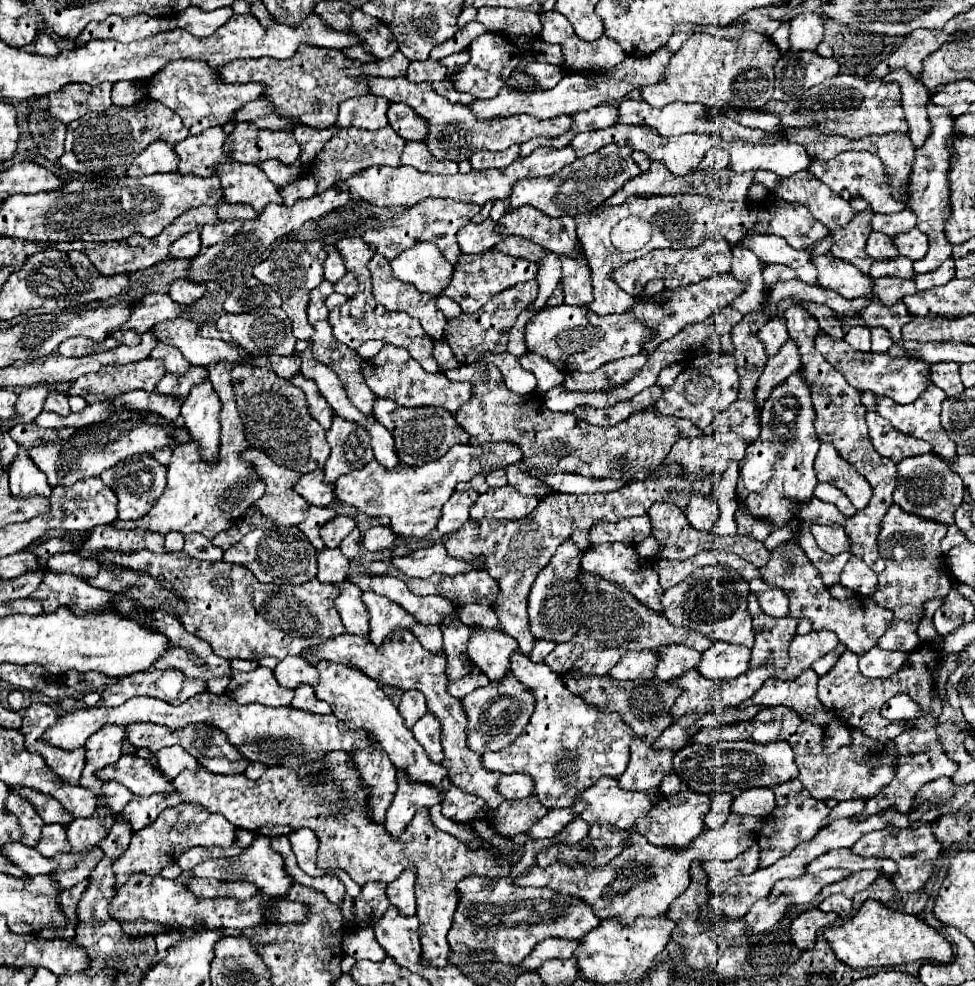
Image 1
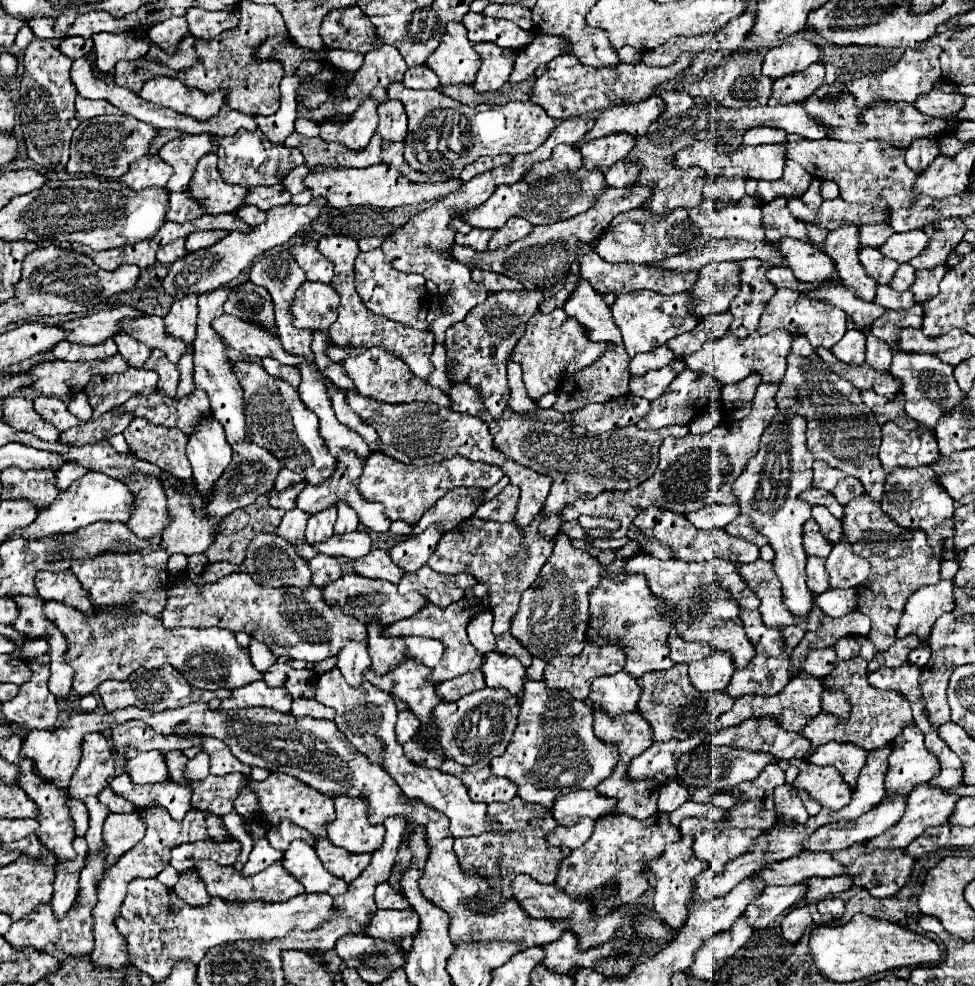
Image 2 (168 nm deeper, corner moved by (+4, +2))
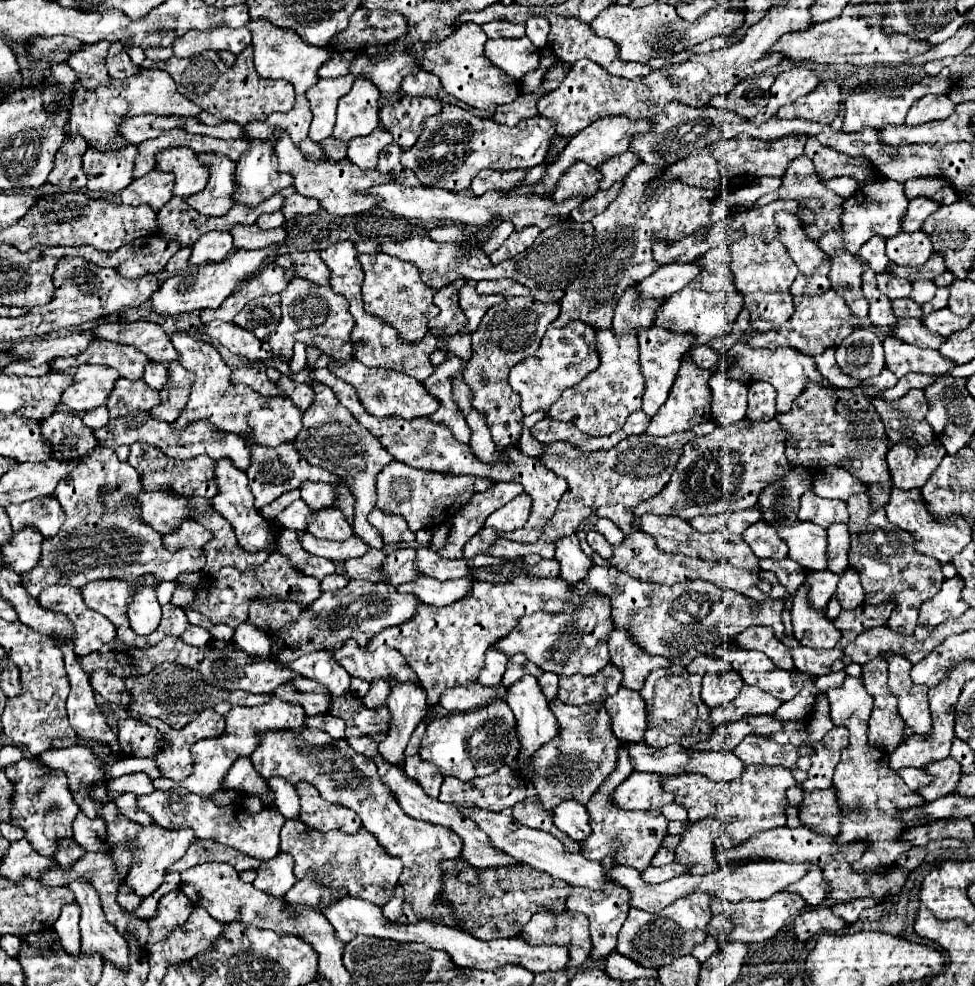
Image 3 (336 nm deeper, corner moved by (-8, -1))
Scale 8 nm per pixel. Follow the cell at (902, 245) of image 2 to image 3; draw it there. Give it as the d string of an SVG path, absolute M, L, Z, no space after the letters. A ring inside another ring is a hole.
M901 231L893 239L887 239L887 257L895 265L919 267L931 255L931 239L923 231Z

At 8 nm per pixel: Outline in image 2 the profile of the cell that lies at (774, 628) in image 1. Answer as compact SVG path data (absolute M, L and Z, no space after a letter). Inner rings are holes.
M741 608L739 616L743 620L743 628L747 632L747 638L751 640L751 644L755 648L755 658L753 658L753 664L749 664L749 668L735 670L727 690L735 698L739 698L743 694L777 694L789 682L789 656L785 652L785 640L781 636L781 628L769 628L761 620L759 610Z

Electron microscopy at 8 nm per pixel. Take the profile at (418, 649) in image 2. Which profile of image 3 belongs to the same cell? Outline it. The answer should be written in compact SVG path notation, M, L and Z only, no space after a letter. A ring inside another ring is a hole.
M417 683L393 685L387 707L391 711L389 731L387 731L385 741L379 743L379 755L387 763L395 767L403 767L405 765L403 751L409 743L409 737L427 713L425 711L427 707L425 691L417 687Z

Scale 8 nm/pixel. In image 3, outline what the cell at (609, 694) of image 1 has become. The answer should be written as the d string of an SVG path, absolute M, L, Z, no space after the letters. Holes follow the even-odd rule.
M619 747L619 763L617 769L613 771L613 775L603 783L603 787L599 789L599 793L585 805L589 811L589 823L593 827L591 835L581 843L581 855L585 855L587 859L593 861L601 861L607 855L613 855L617 863L621 865L629 865L635 867L637 871L643 871L651 865L651 859L655 855L655 851L661 847L661 839L667 833L667 819L663 815L659 815L657 811L623 811L619 807L615 807L609 801L609 795L631 775L633 765L631 759L625 751L625 747Z

